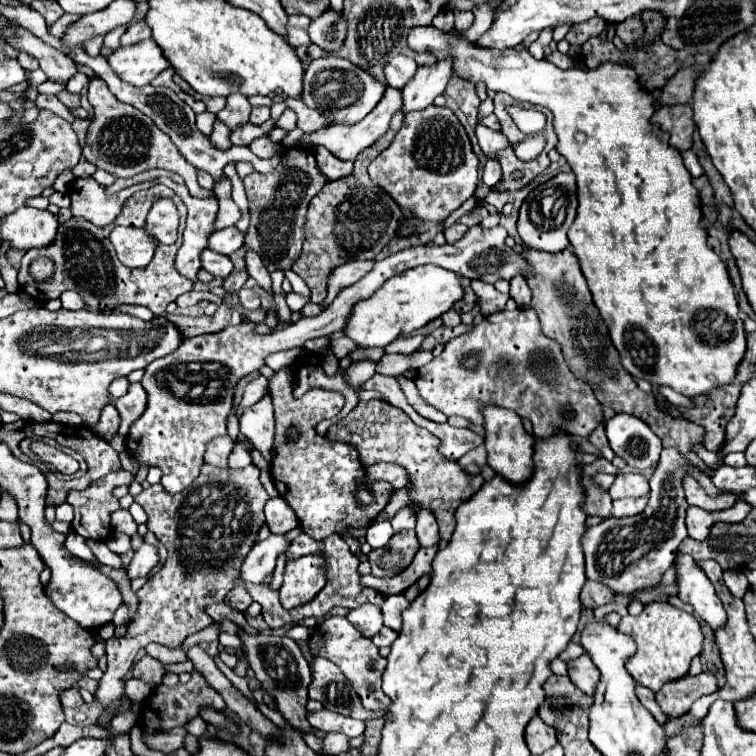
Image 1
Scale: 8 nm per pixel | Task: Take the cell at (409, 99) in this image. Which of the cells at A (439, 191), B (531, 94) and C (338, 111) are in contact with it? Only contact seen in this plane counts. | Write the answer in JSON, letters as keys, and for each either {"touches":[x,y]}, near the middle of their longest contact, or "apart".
{"A":{"touches":[418,110]},"B":{"touches":[450,63]},"C":"apart"}

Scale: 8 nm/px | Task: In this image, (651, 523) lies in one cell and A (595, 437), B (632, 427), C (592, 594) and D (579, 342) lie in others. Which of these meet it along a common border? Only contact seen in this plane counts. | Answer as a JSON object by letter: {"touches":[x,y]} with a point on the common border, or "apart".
{"A":"apart","B":{"touches":[658,458]},"C":{"touches":[602,584]},"D":{"touches":[679,453]}}

